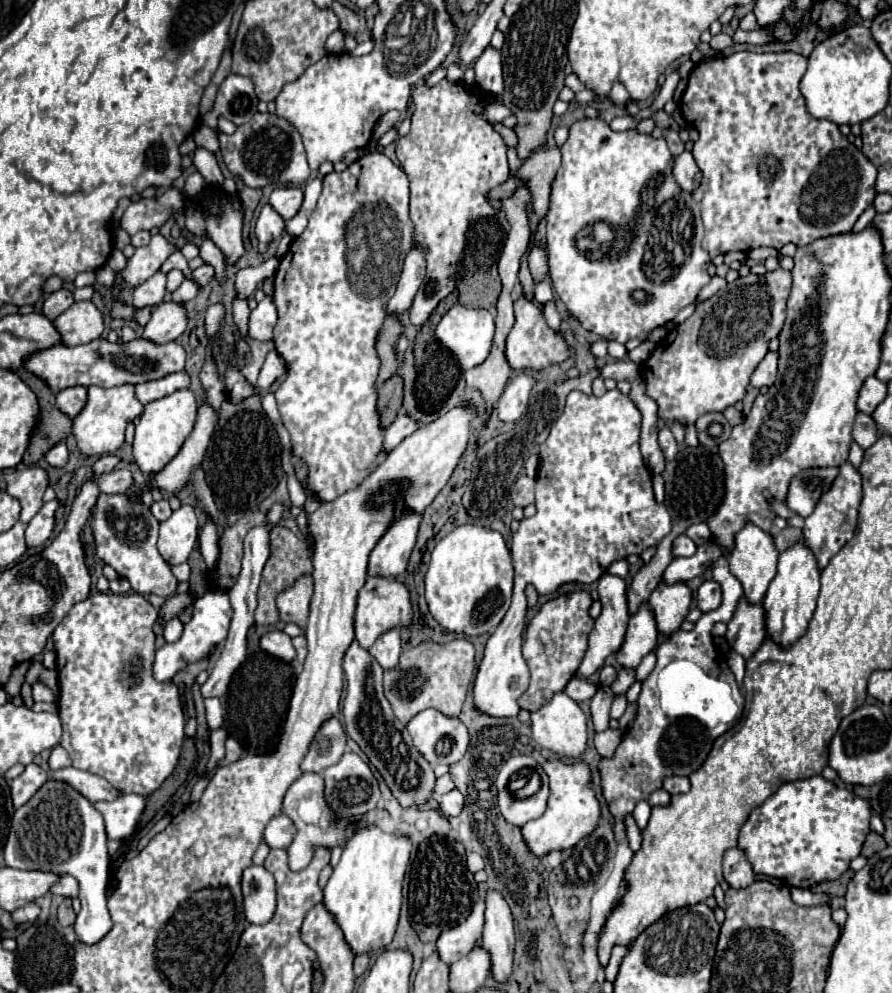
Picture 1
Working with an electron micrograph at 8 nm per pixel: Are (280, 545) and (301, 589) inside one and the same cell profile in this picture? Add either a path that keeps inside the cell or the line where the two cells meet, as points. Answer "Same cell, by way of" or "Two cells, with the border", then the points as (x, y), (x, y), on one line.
Two cells, with the border (280, 621), (279, 610), (275, 603), (276, 596), (281, 591), (284, 591), (284, 588), (291, 587), (301, 575), (311, 574)

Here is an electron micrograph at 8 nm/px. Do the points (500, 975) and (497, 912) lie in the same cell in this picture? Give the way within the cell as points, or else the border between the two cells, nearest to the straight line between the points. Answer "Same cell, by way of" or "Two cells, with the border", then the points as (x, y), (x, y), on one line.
Same cell, by way of (500, 930)

